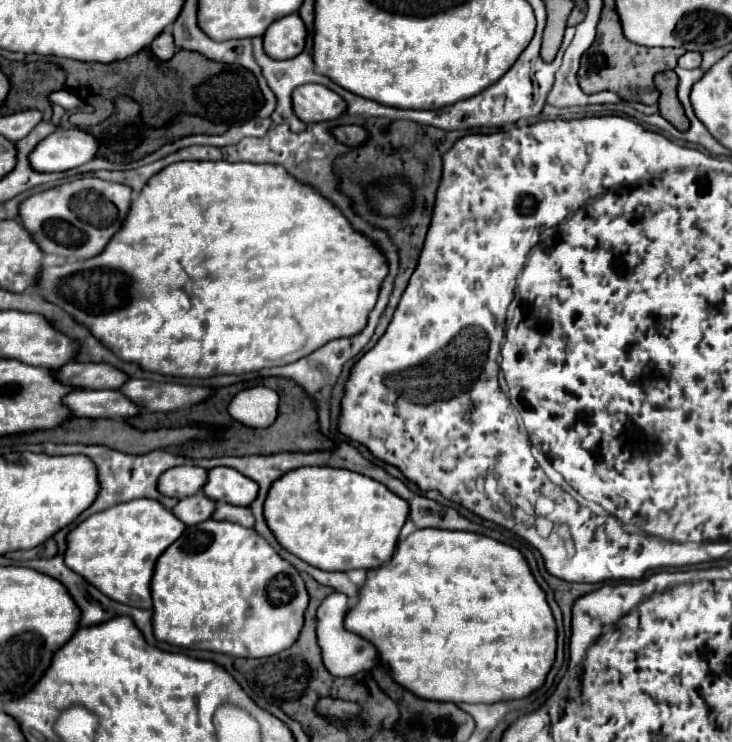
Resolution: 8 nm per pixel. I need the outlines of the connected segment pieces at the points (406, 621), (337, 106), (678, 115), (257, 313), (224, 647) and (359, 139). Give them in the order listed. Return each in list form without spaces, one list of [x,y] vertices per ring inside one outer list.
[[[422,528],[422,530],[412,532],[406,540],[402,540],[398,544],[398,550],[390,562],[386,562],[372,574],[368,572],[368,578],[366,578],[364,586],[360,588],[360,600],[356,606],[350,608],[344,624],[350,632],[360,634],[362,638],[366,638],[368,642],[372,642],[376,646],[382,664],[388,668],[390,676],[400,686],[408,688],[410,692],[414,692],[416,696],[426,698],[426,700],[448,700],[454,704],[460,704],[460,702],[478,704],[478,702],[500,702],[500,700],[506,702],[506,698],[514,698],[514,700],[526,698],[528,694],[532,694],[534,690],[538,690],[544,684],[546,674],[550,672],[554,658],[556,658],[556,622],[554,622],[552,610],[546,602],[546,594],[534,580],[526,558],[522,556],[520,550],[516,550],[508,544],[496,542],[488,536],[476,534],[476,532],[452,532],[452,530],[440,530],[440,528]]]
[[[304,84],[296,88],[292,104],[296,116],[306,124],[338,120],[346,112],[346,102],[322,84]]]
[[[670,94],[670,96],[660,96],[660,114],[674,126],[674,128],[678,128],[680,132],[682,130],[688,130],[690,128],[690,122],[688,122],[688,118],[686,118],[686,114],[684,114],[684,110],[682,110],[682,104],[678,102],[678,98],[674,96],[674,94]]]
[[[178,162],[166,166],[154,178],[148,180],[140,196],[132,202],[130,214],[126,216],[122,230],[110,240],[102,254],[90,260],[44,268],[40,274],[42,288],[38,292],[48,302],[64,308],[78,322],[86,324],[90,332],[122,360],[136,362],[142,366],[142,370],[158,372],[164,376],[210,378],[216,374],[244,374],[256,372],[260,368],[286,366],[312,354],[314,350],[332,340],[352,338],[360,334],[368,322],[370,310],[378,300],[386,276],[388,260],[386,254],[378,248],[378,244],[354,230],[346,216],[330,200],[322,198],[318,190],[310,190],[310,186],[302,186],[302,182],[290,178],[290,174],[282,170],[282,166],[250,162]]]
[[[206,520],[188,526],[158,558],[152,600],[152,624],[158,640],[182,648],[264,658],[298,640],[308,592],[298,570],[280,558],[254,528]]]
[[[338,126],[332,132],[336,136],[338,142],[354,148],[354,146],[362,146],[362,142],[368,138],[368,132],[362,126]]]

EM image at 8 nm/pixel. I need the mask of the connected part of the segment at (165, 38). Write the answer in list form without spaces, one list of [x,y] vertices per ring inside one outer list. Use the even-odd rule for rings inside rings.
[[[170,28],[164,30],[154,42],[152,42],[152,52],[160,58],[160,60],[170,60],[176,52],[176,46],[174,46],[174,38],[170,34]]]

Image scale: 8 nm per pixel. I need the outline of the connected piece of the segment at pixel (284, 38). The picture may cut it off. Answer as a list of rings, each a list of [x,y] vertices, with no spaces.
[[[298,14],[276,20],[264,34],[264,50],[270,58],[294,58],[304,50],[306,26]]]

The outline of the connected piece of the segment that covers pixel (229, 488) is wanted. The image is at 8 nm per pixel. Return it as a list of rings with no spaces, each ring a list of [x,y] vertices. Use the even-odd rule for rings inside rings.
[[[218,466],[208,470],[204,494],[216,502],[230,502],[234,506],[250,506],[258,496],[258,484],[242,476],[234,468]]]

